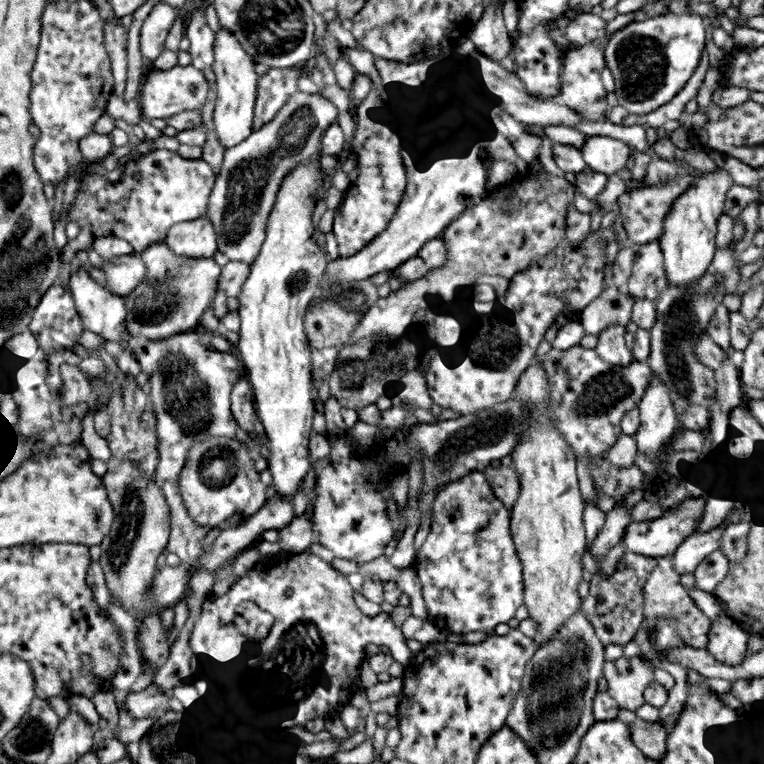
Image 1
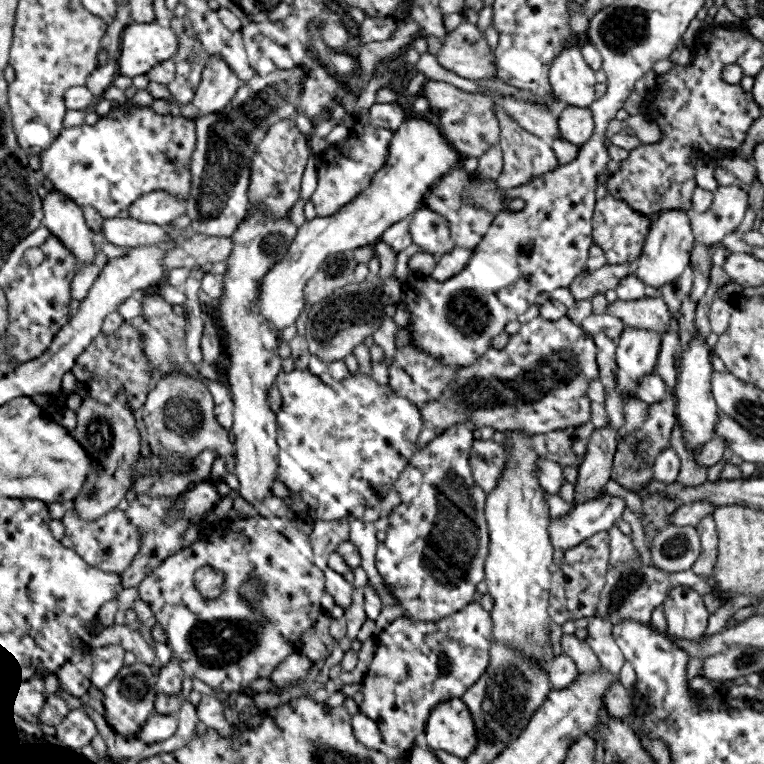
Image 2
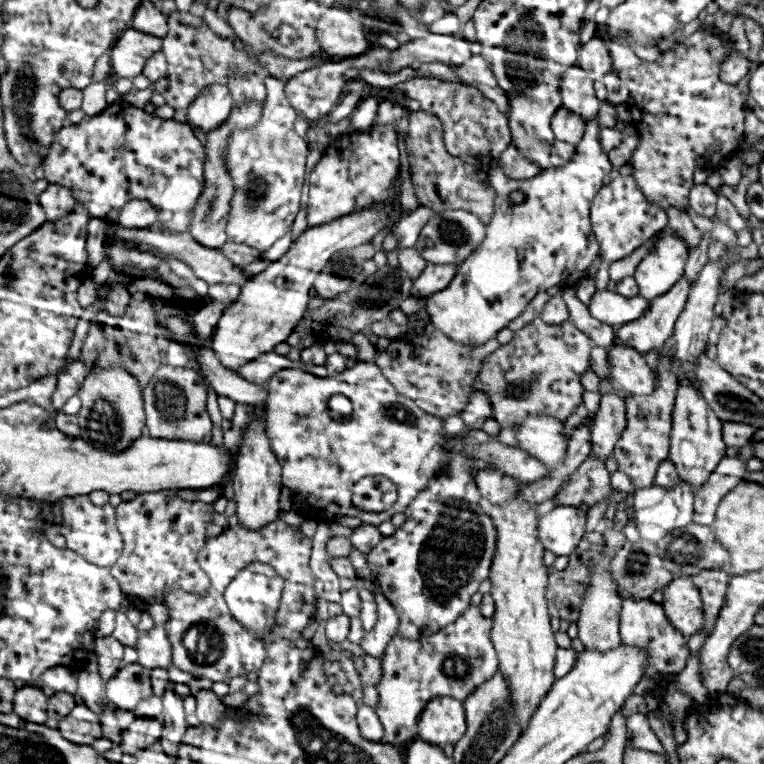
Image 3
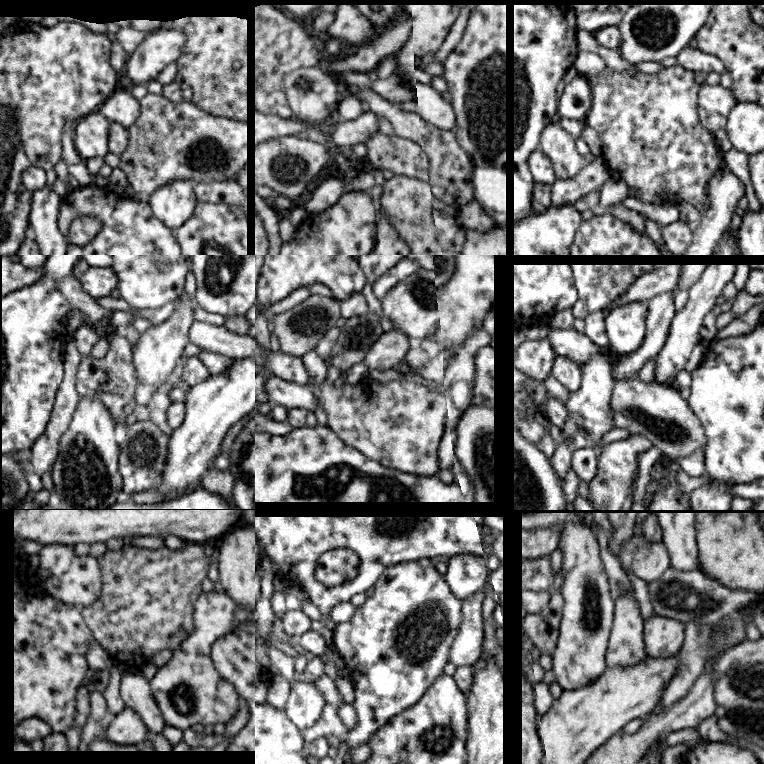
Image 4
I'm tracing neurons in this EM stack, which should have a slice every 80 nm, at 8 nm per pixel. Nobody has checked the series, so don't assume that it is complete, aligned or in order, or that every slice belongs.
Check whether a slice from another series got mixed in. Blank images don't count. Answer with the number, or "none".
none

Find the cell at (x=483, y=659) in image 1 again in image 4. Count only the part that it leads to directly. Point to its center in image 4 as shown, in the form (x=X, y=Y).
(x=432, y=736)

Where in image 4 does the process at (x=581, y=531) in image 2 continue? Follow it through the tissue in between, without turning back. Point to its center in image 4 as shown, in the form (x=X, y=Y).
(x=528, y=575)

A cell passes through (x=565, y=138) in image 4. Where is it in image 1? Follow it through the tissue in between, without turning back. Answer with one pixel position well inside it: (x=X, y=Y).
(x=582, y=90)

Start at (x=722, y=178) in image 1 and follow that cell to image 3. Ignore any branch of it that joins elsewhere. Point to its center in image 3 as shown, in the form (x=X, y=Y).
(x=657, y=273)

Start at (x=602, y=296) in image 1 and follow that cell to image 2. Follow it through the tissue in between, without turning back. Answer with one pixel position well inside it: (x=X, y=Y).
(x=586, y=284)

